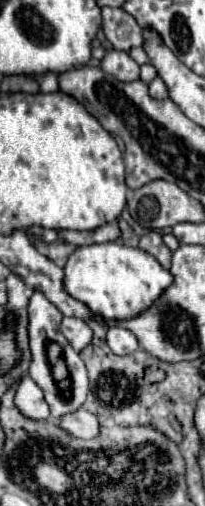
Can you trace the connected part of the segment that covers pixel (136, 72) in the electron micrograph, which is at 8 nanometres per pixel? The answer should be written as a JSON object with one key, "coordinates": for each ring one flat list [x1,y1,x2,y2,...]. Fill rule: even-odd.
{"coordinates":[[108,51,104,61,102,61,102,69,110,75,114,75,118,81,136,81,140,79,140,65,124,51]]}

